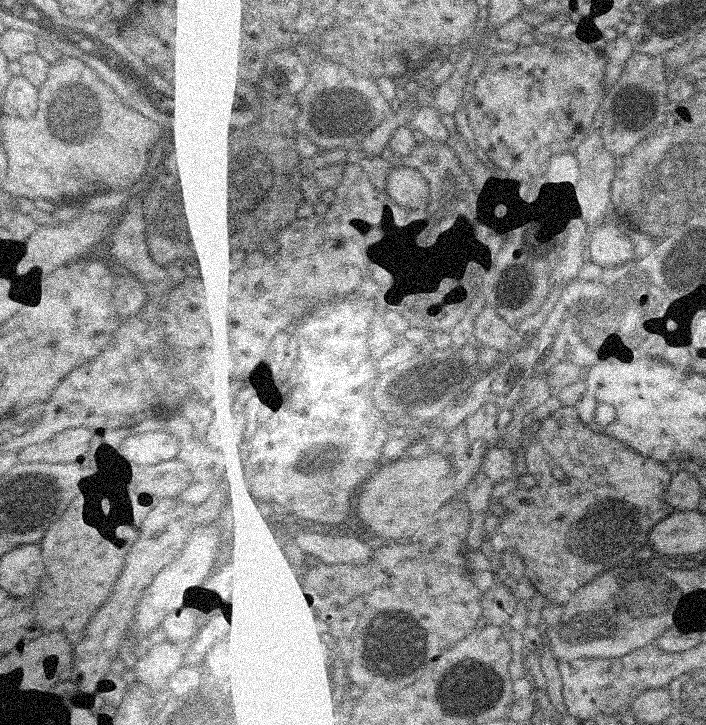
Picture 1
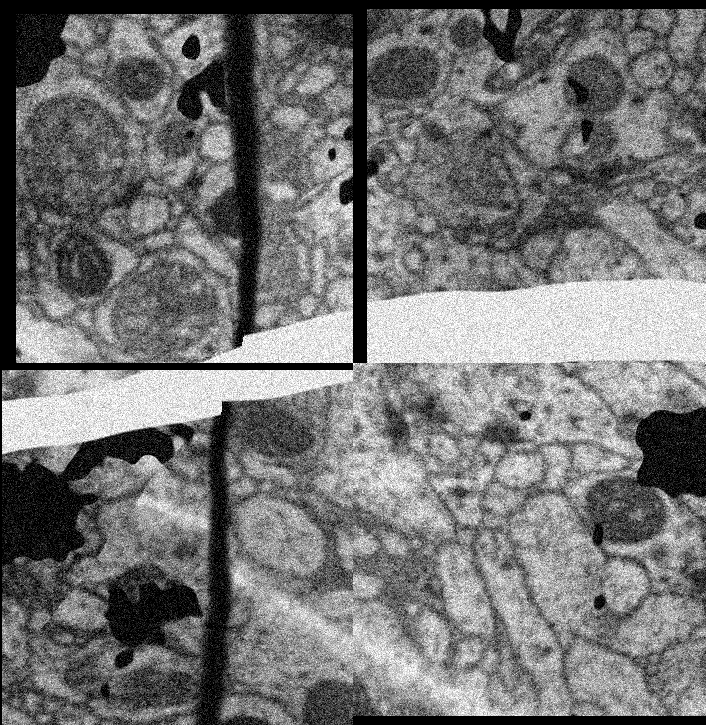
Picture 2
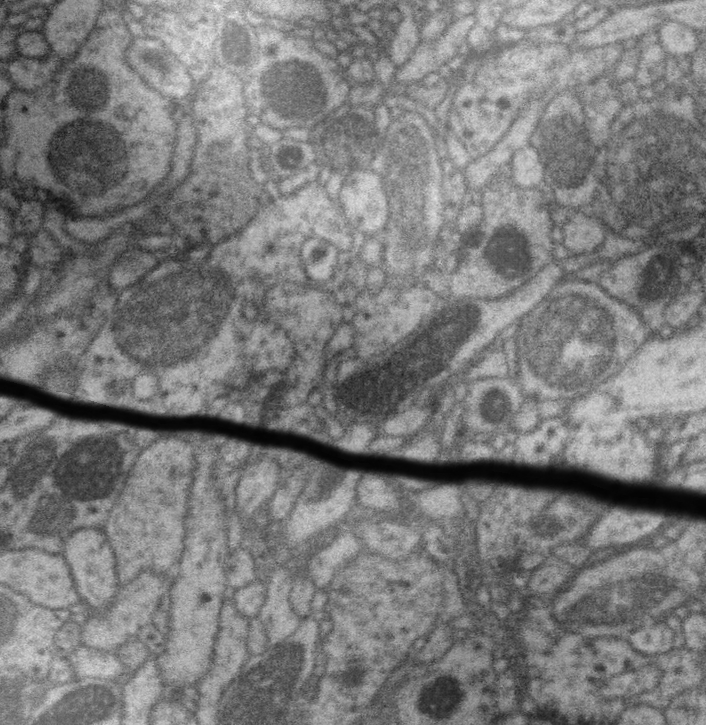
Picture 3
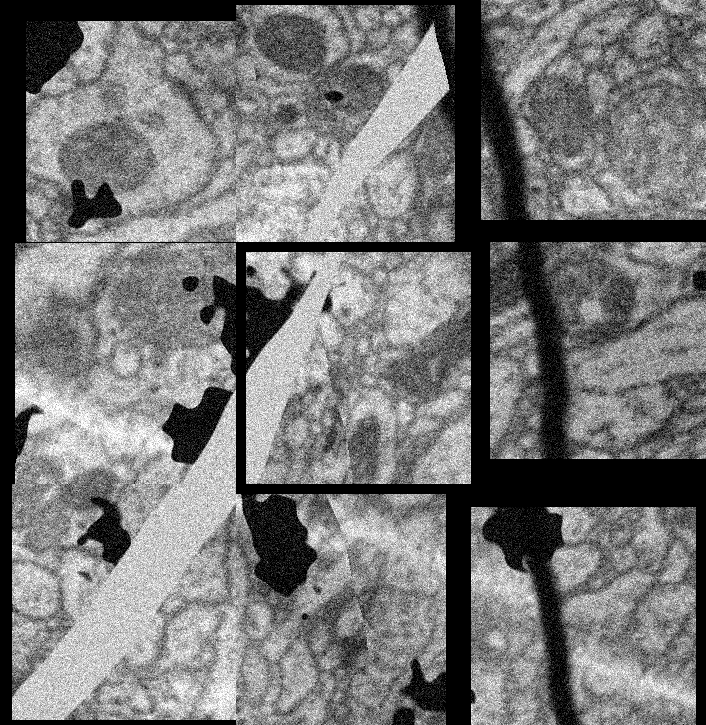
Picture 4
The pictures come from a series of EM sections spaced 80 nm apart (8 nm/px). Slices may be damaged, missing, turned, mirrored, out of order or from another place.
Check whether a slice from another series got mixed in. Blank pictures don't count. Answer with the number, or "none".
none

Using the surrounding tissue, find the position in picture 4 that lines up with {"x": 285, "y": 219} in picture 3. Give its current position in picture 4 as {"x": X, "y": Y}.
{"x": 286, "y": 184}

